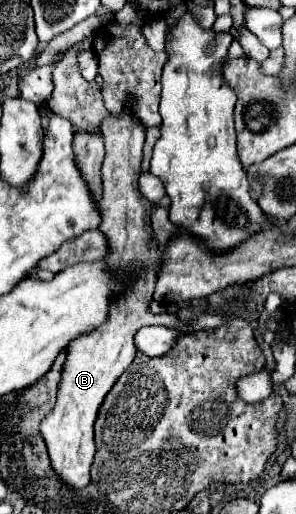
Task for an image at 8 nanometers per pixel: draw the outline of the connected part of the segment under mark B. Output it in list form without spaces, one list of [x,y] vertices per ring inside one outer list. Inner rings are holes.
[[[114,114],[108,116],[108,122],[104,122],[102,134],[106,154],[102,162],[103,196],[100,202],[102,222],[98,230],[108,240],[108,254],[104,262],[116,274],[130,276],[130,272],[136,272],[136,278],[130,278],[130,286],[112,300],[106,322],[102,322],[92,332],[82,334],[68,344],[68,358],[64,362],[56,406],[40,424],[50,466],[58,474],[62,484],[68,486],[72,492],[82,490],[90,484],[90,466],[96,454],[94,420],[104,396],[110,392],[120,374],[132,364],[138,352],[134,344],[136,332],[144,326],[154,324],[198,332],[213,329],[224,324],[229,316],[238,315],[238,312],[234,311],[202,314],[198,318],[192,318],[192,322],[184,324],[176,316],[154,316],[150,312],[150,298],[154,292],[156,272],[160,266],[160,254],[156,250],[156,238],[150,224],[154,206],[146,202],[146,198],[142,198],[138,190],[144,132],[146,130],[140,126],[140,122],[136,122],[130,114]]]

